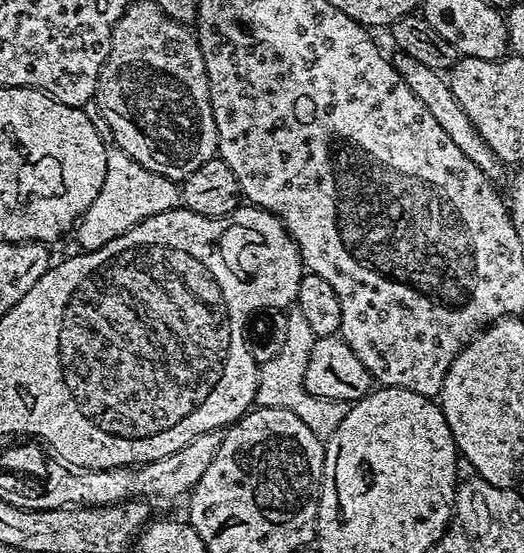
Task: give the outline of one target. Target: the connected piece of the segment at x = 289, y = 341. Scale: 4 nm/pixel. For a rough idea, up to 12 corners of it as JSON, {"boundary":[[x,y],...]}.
{"boundary":[[286,311],[284,345],[259,366],[254,402],[288,409],[325,441],[348,405],[303,387],[316,337]]}

